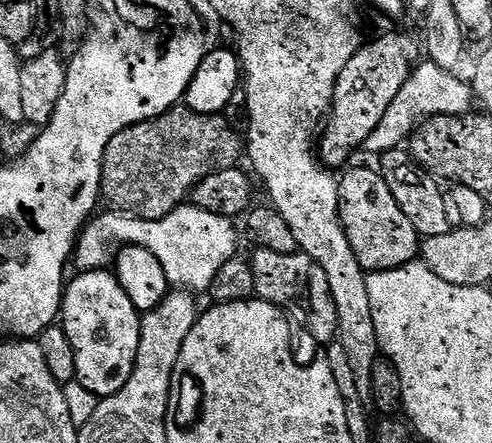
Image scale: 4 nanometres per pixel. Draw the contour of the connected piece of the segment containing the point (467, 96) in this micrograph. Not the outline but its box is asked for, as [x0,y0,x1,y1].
[363,60,475,156]

